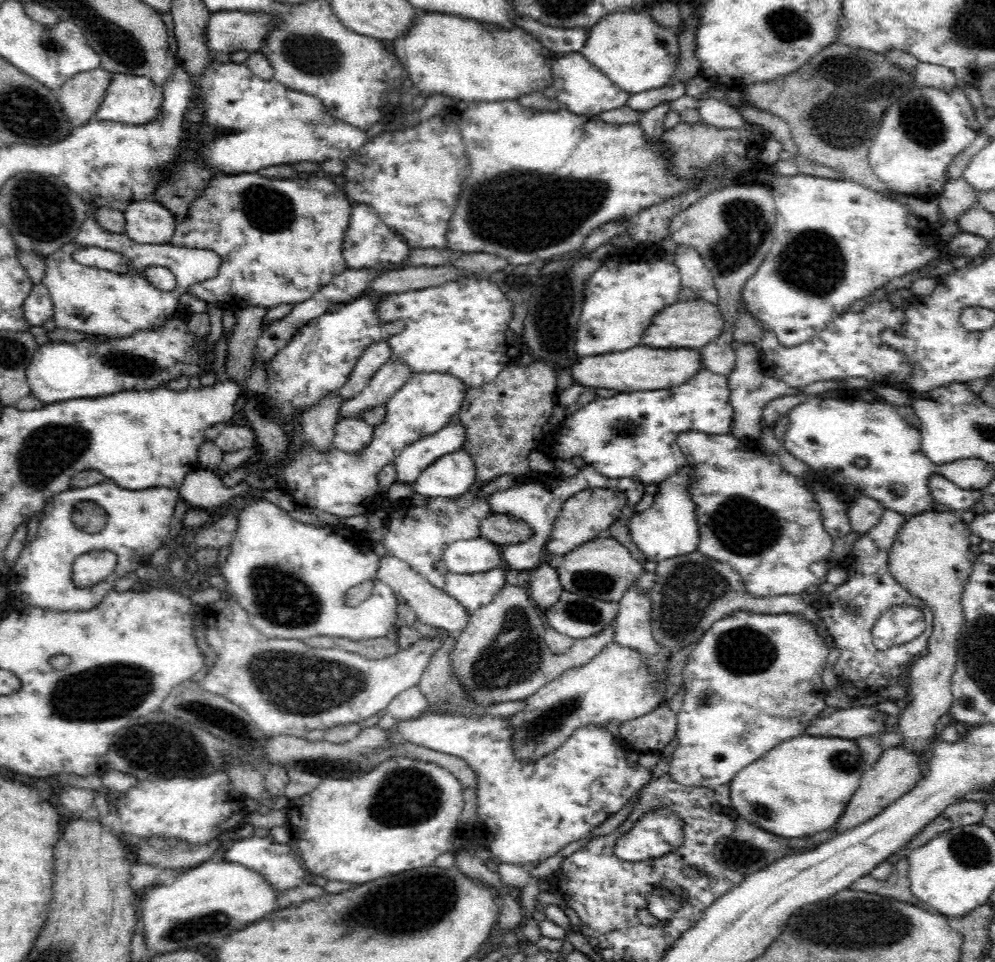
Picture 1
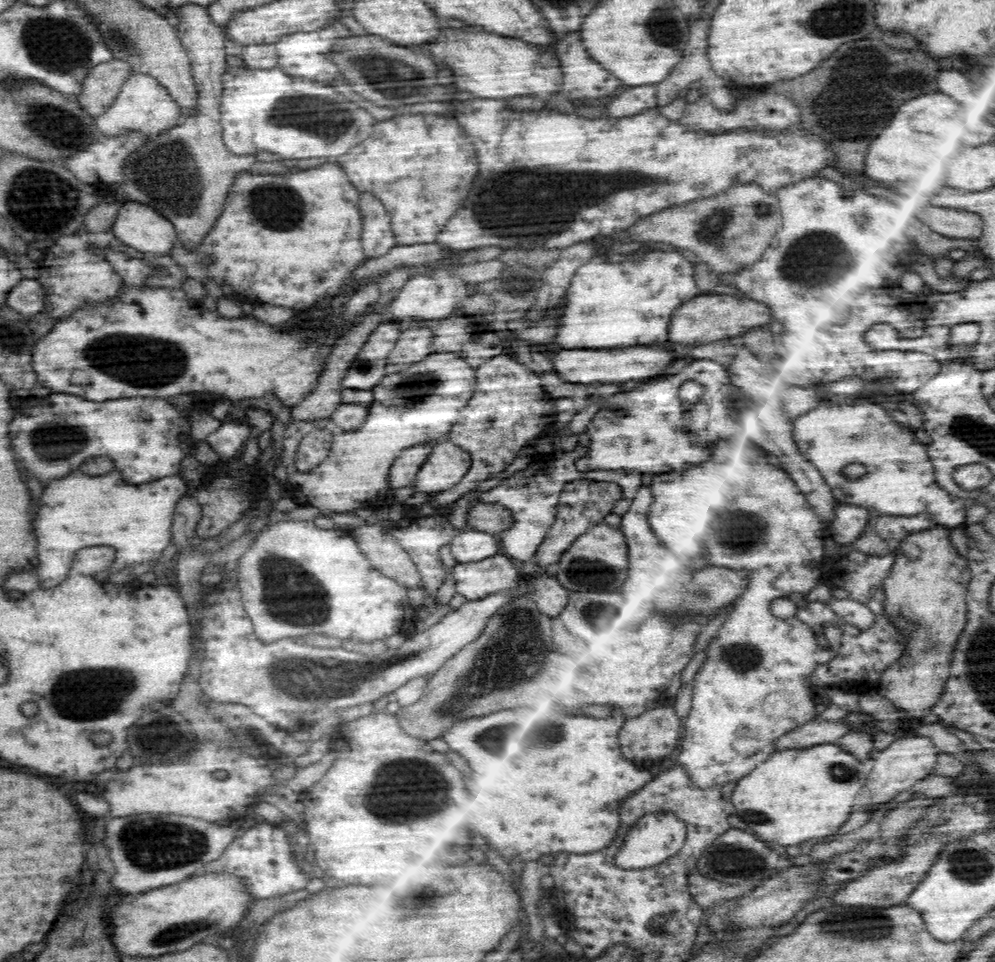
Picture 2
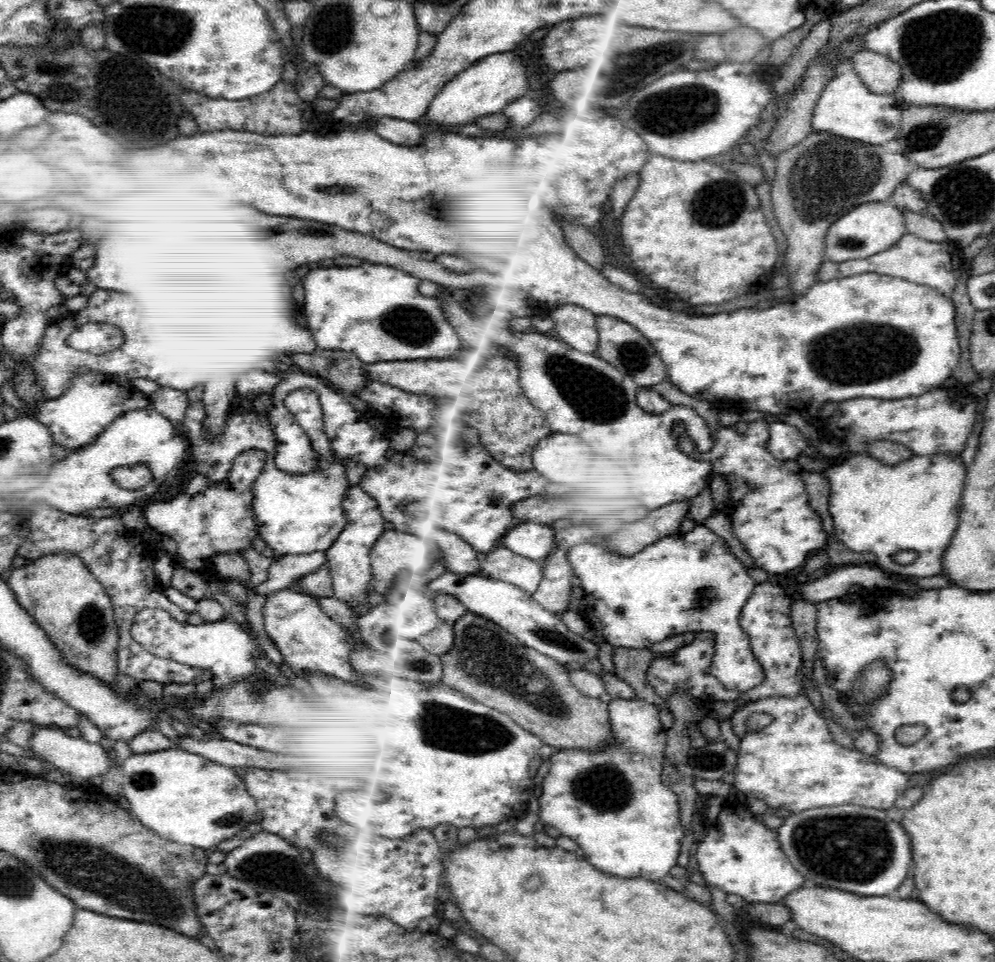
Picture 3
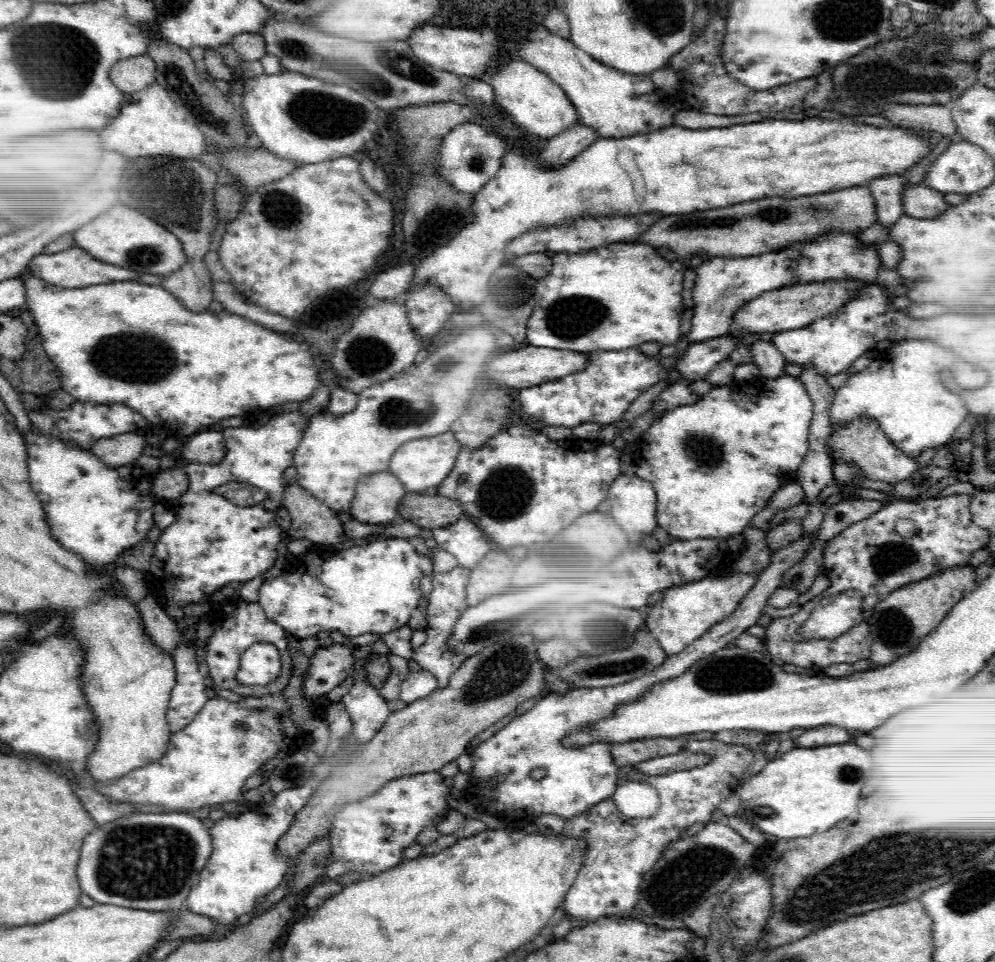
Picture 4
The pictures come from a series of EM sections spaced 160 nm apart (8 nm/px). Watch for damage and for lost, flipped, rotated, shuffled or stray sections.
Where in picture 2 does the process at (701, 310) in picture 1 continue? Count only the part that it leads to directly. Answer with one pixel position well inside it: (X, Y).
(712, 318)

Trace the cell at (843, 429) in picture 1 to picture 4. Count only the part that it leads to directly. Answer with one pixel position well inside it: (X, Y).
(862, 443)

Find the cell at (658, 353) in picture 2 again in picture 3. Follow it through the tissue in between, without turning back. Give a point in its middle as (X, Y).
(437, 377)

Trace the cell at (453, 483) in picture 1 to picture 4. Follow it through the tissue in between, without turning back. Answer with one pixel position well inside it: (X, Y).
(423, 463)

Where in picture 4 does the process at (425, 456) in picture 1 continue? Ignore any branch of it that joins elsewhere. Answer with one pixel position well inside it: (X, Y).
(376, 500)

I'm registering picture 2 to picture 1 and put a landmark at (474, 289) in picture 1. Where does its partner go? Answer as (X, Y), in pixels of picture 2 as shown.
(478, 284)

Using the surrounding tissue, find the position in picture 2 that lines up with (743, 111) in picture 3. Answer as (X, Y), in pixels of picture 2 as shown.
(257, 114)

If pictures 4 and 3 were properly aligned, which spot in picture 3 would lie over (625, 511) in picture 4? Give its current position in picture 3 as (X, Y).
(367, 519)

